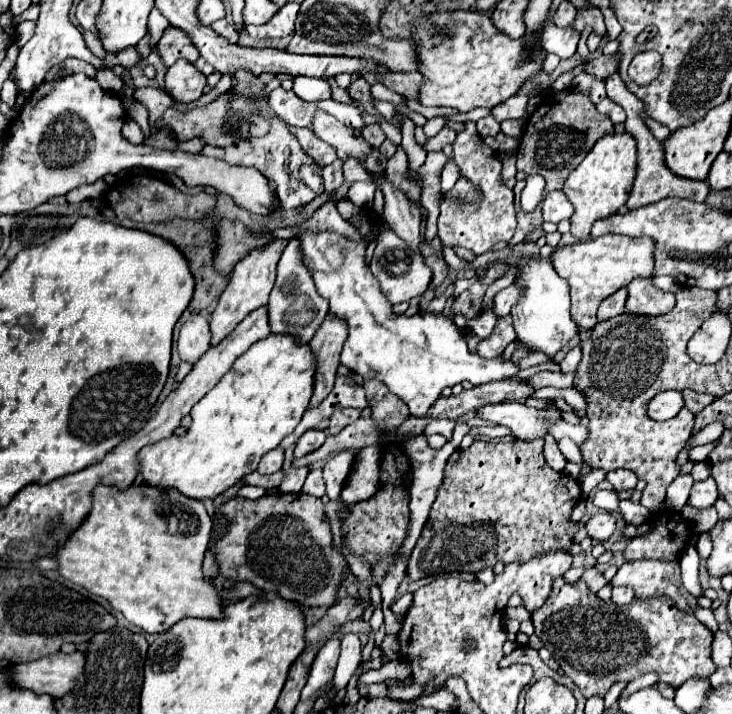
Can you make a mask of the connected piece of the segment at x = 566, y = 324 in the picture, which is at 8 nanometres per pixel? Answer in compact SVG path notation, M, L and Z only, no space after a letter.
M530 261L530 265L522 267L522 277L516 281L524 285L522 297L518 305L512 309L514 329L518 341L526 343L530 349L544 351L554 357L558 349L562 349L576 333L576 323L570 317L570 285L564 281L552 265Z

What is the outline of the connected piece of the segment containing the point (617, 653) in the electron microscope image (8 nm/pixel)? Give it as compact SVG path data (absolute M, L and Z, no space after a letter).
M562 577L554 581L552 597L532 613L534 633L540 637L544 647L558 661L560 669L574 681L574 685L584 693L584 697L604 697L616 681L632 681L646 673L656 673L660 681L678 689L688 679L708 679L716 665L712 661L712 631L700 623L694 615L680 613L672 609L672 601L632 601L620 607L612 601L600 601L586 583L578 581L574 585L564 583Z

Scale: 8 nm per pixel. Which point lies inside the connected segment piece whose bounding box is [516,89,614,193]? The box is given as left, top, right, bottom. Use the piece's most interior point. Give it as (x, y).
(560, 133)

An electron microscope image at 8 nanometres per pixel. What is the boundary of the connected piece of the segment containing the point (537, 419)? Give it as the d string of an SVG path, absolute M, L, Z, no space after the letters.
M500 403L500 405L486 405L478 409L482 419L492 421L494 425L504 425L512 431L516 439L534 441L544 439L548 435L548 427L556 425L562 419L562 411L556 405L534 409L524 403Z

